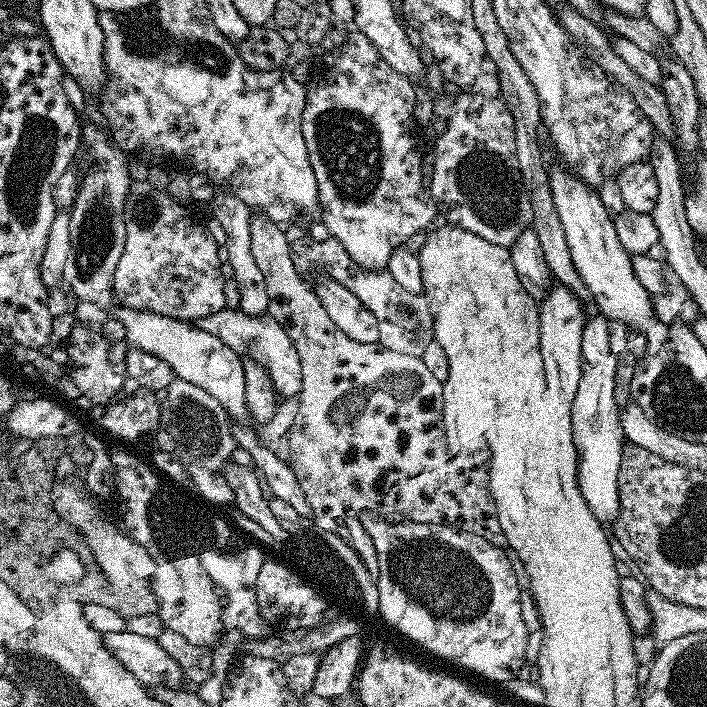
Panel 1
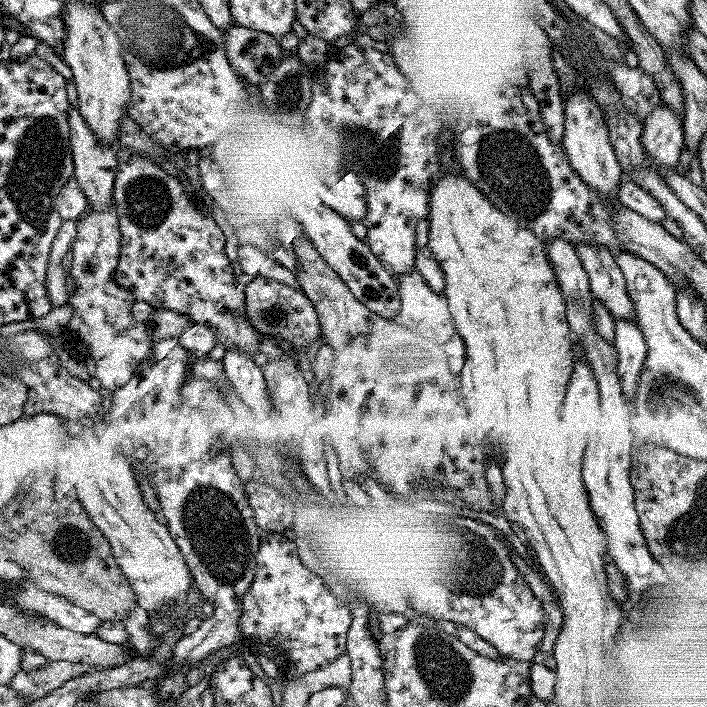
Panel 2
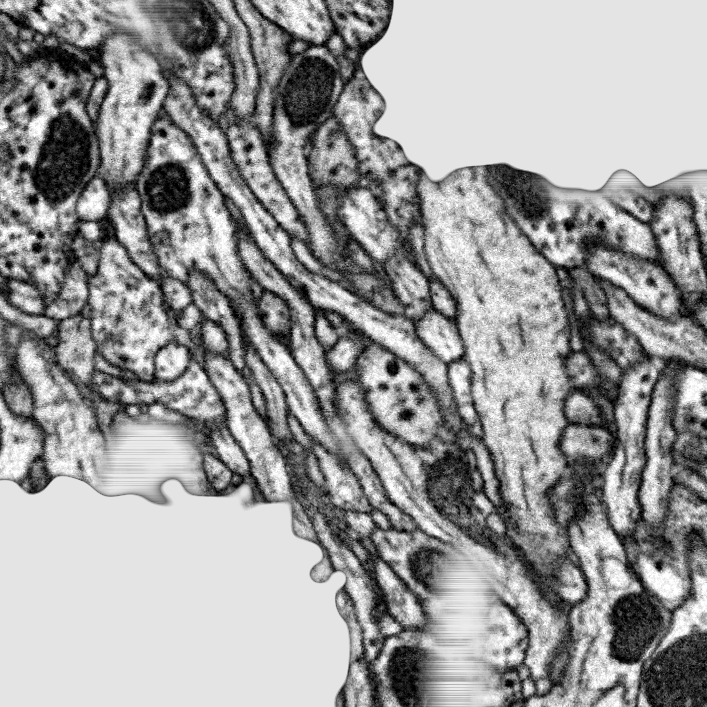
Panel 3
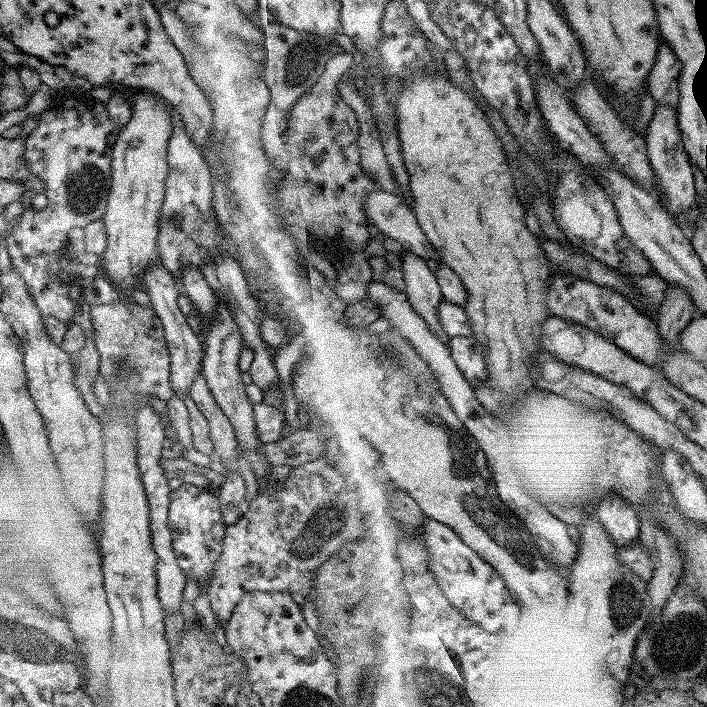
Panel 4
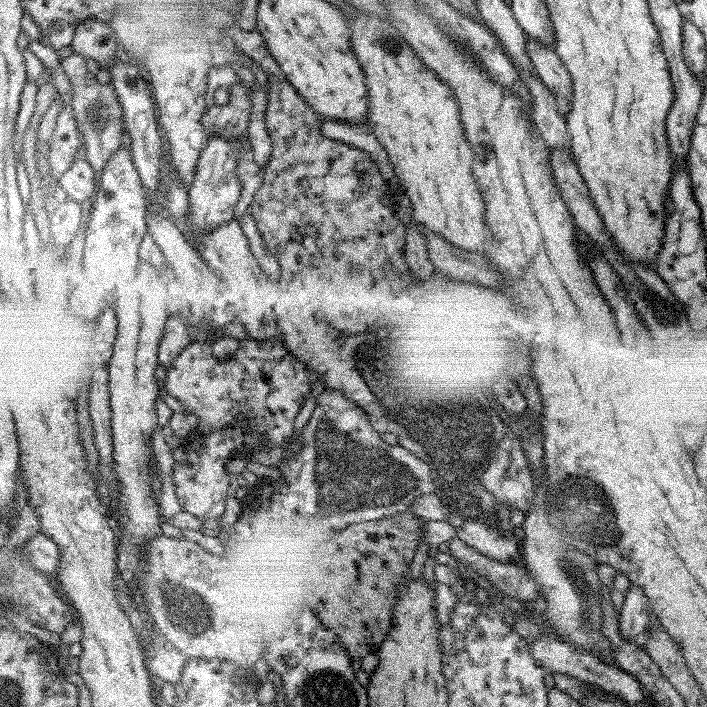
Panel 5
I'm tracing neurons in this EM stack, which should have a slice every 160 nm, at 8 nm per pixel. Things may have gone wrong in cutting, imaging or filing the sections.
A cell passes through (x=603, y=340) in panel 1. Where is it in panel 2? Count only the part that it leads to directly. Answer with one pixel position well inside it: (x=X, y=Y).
(x=630, y=344)

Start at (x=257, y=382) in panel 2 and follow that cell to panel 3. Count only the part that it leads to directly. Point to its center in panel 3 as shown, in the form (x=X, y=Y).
(x=213, y=305)

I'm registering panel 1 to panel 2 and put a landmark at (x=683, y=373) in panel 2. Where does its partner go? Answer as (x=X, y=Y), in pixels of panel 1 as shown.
(x=697, y=380)

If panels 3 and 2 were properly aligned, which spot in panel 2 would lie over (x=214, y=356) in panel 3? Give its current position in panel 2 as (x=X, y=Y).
(x=213, y=346)

